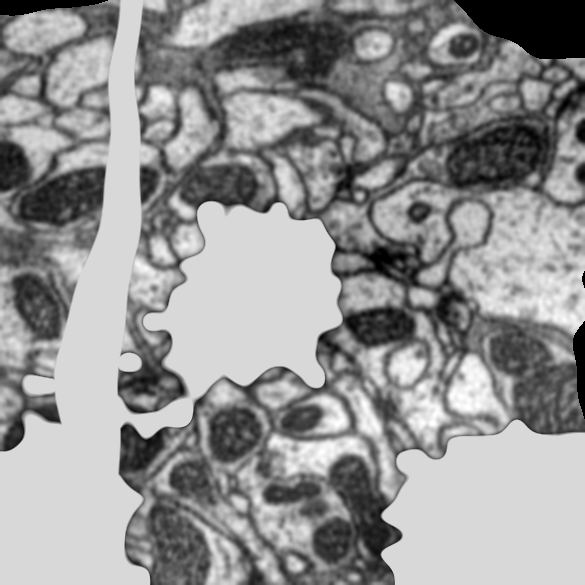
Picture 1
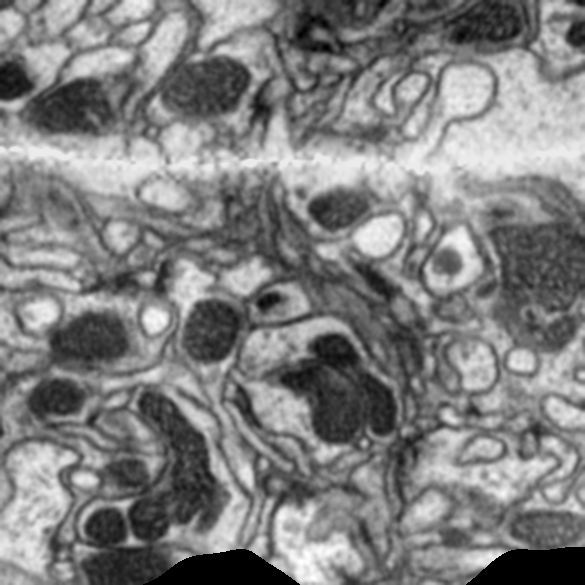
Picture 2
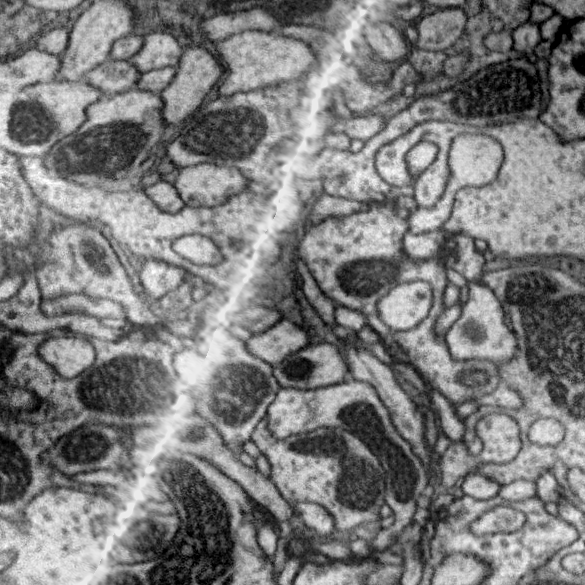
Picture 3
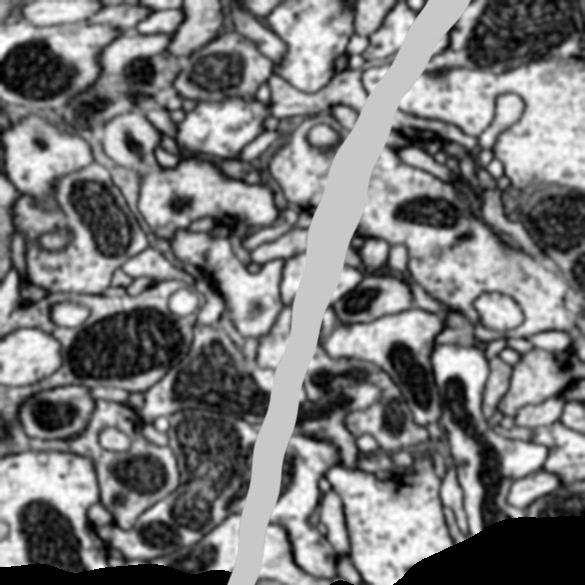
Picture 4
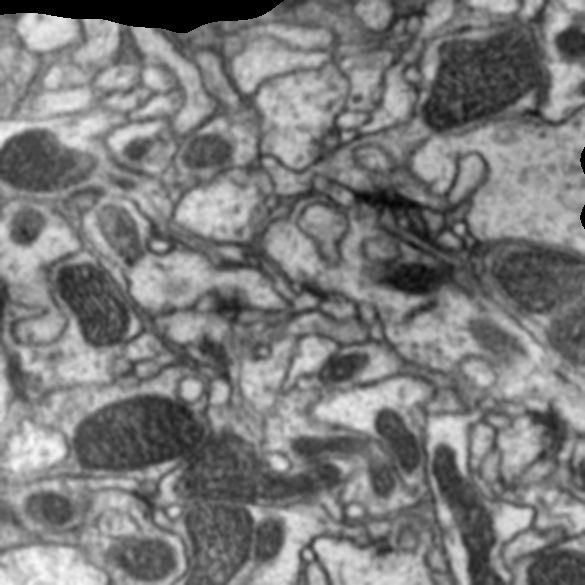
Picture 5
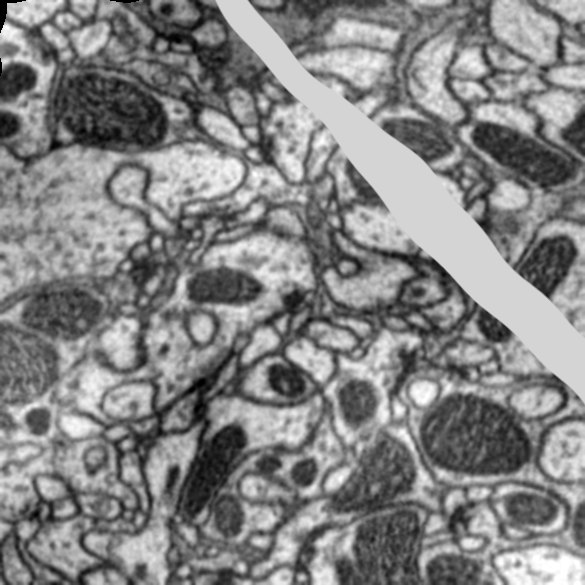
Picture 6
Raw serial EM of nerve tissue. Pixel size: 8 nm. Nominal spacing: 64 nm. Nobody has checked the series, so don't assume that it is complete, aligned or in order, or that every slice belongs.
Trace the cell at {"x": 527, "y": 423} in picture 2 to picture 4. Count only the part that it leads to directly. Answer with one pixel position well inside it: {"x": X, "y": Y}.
{"x": 583, "y": 390}

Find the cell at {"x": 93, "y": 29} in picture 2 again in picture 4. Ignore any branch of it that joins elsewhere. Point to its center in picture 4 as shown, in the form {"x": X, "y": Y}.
{"x": 123, "y": 17}

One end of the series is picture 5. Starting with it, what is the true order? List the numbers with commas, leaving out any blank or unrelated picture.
5, 4, 6, 1, 3, 2

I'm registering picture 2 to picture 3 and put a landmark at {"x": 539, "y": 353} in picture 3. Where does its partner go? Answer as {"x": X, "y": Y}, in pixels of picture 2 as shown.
{"x": 515, "y": 281}

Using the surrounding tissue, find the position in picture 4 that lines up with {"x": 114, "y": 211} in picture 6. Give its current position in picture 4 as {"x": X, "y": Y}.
{"x": 519, "y": 126}

